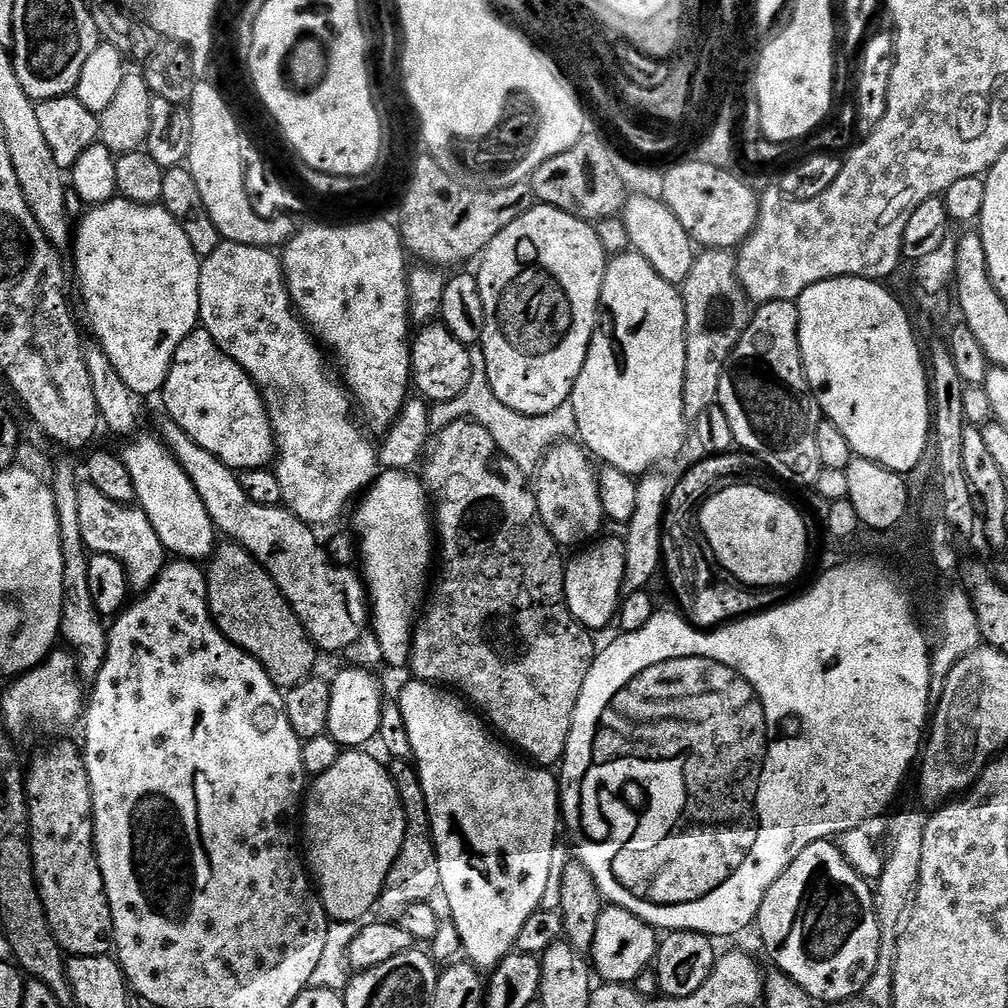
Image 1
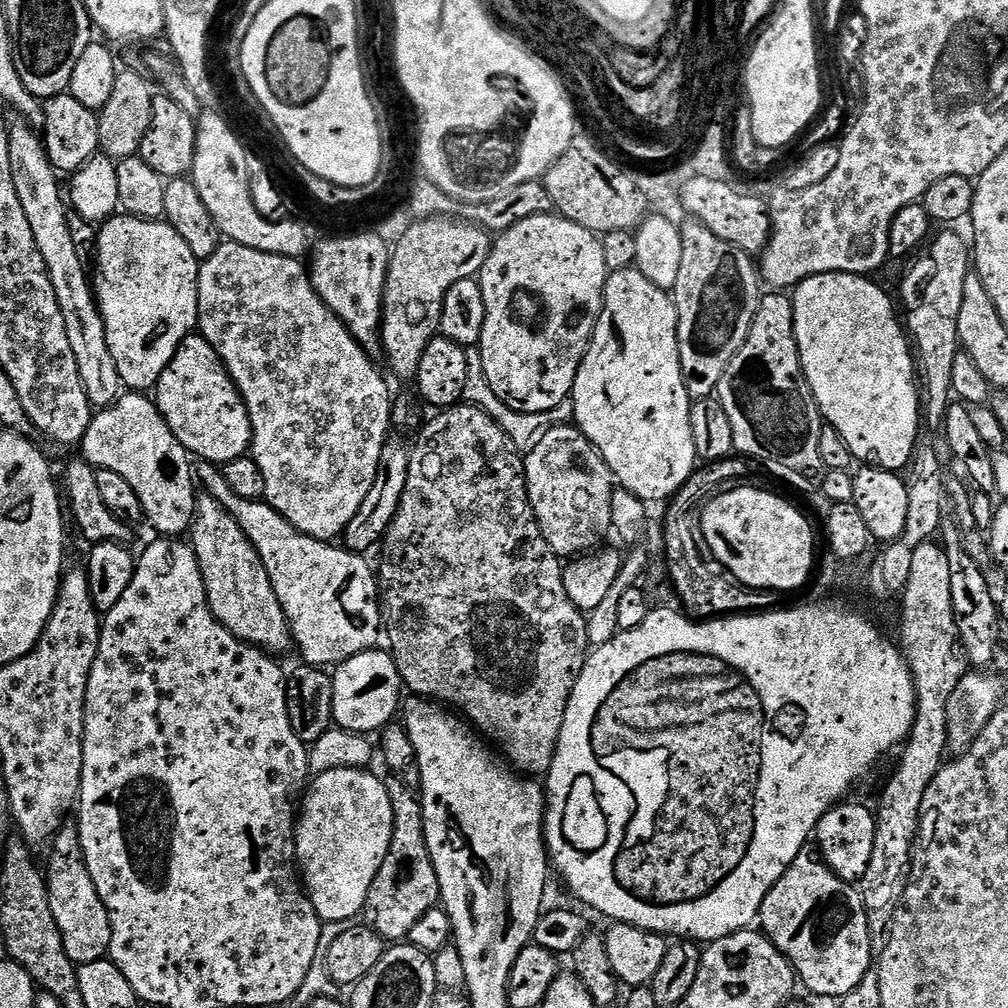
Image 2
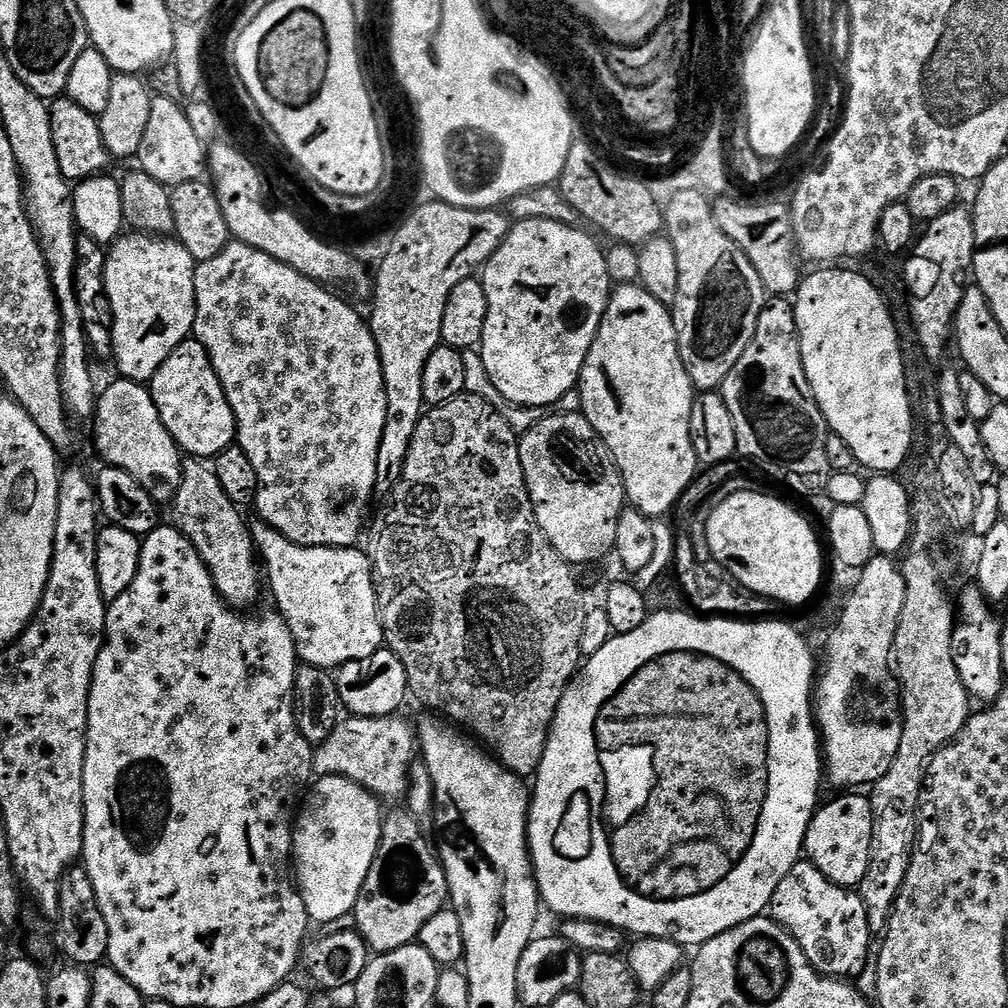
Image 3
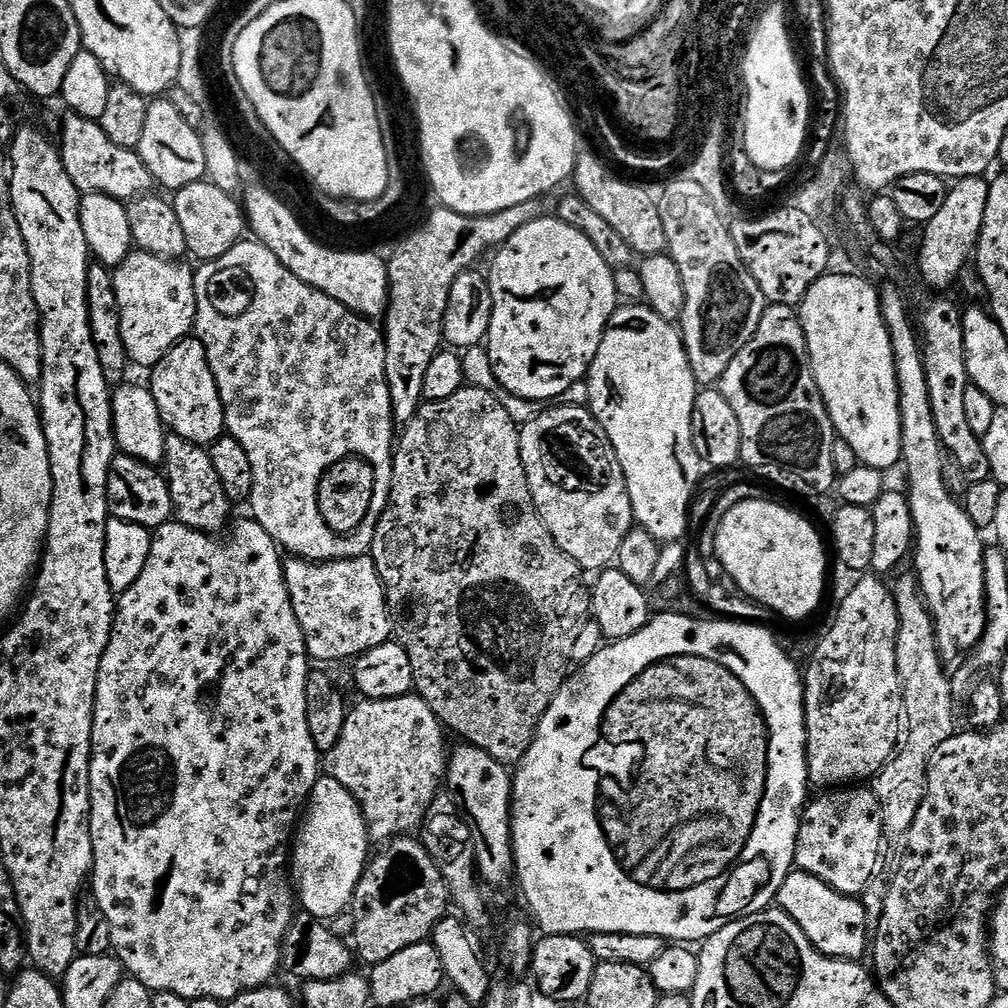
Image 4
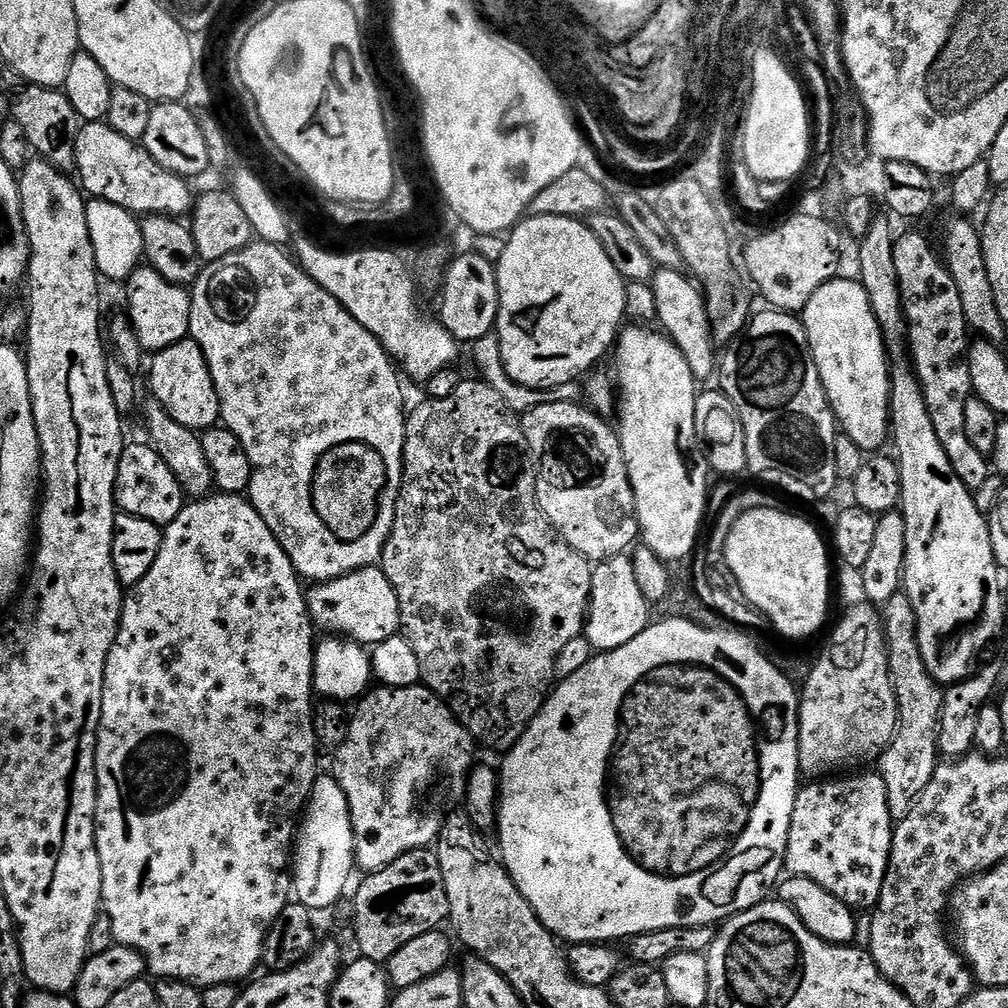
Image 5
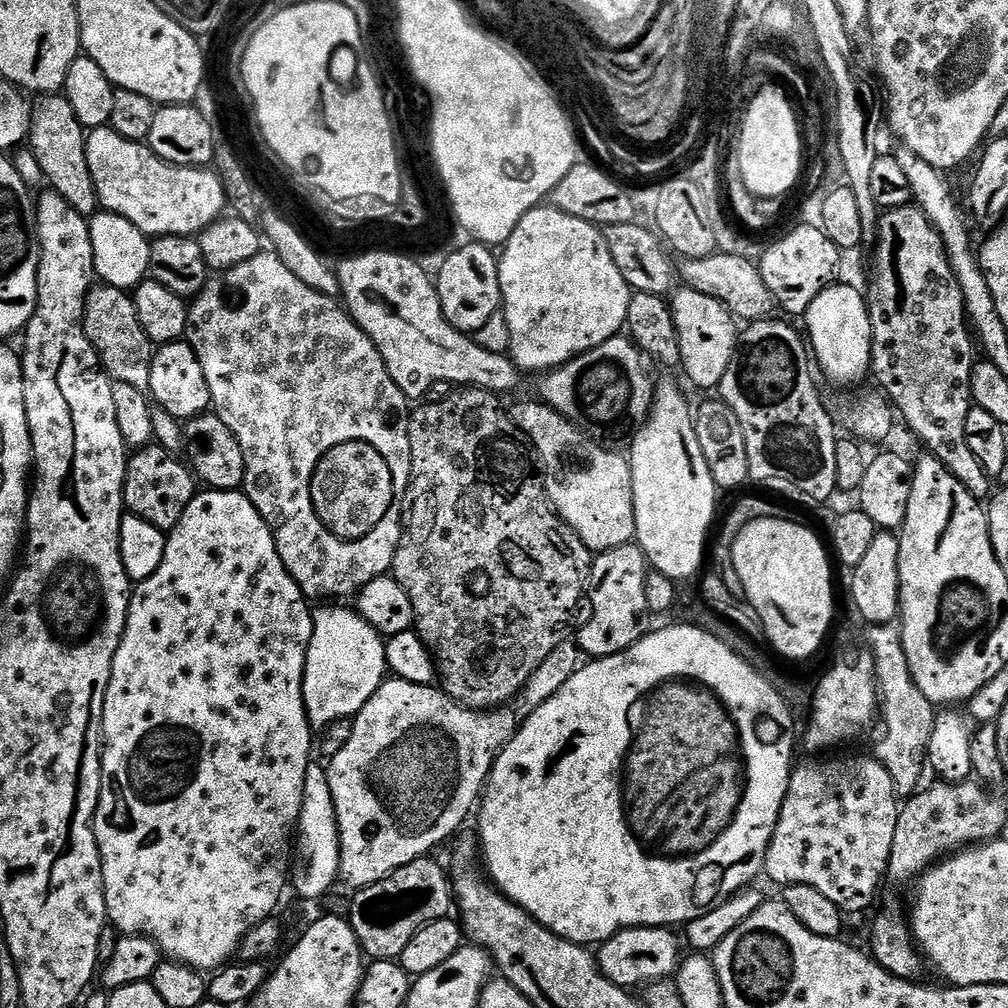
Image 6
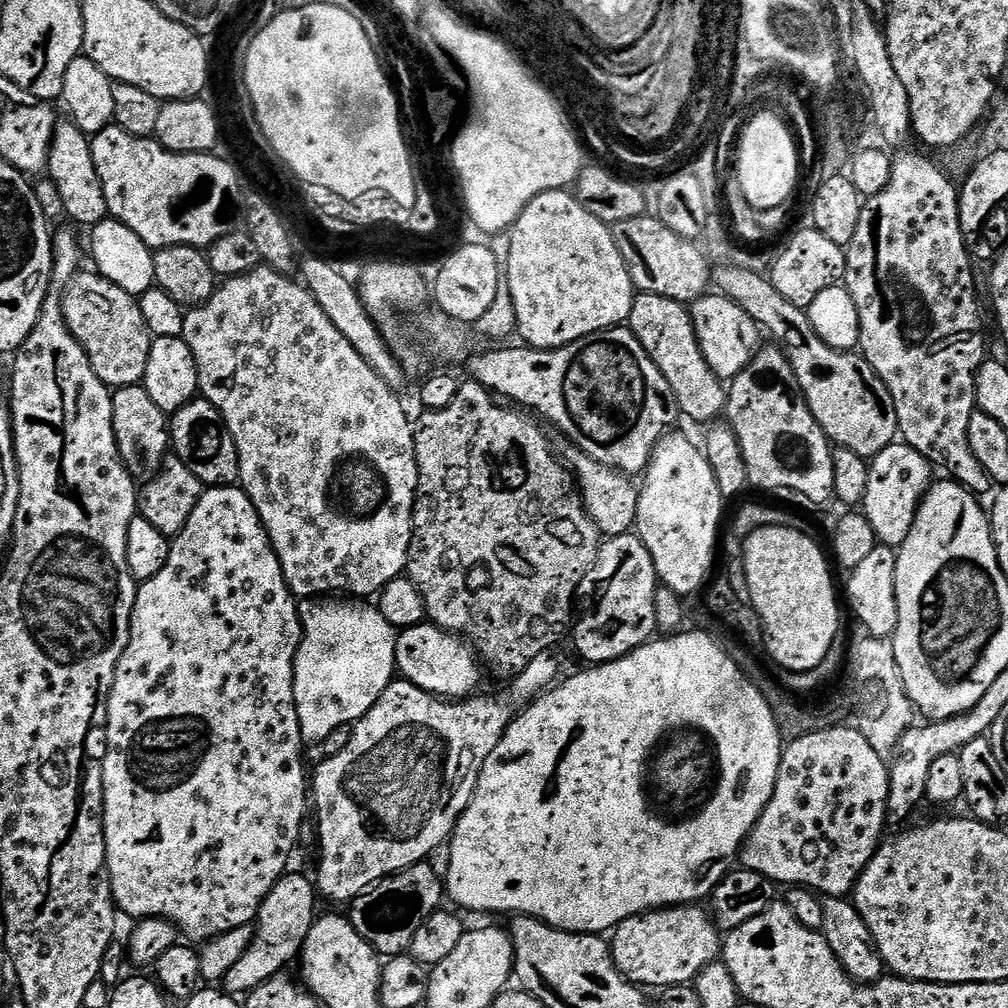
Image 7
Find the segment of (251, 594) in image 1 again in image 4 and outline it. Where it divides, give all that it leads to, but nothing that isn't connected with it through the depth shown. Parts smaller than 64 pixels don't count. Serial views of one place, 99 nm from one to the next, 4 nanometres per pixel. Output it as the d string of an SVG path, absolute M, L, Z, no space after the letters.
M172 433L166 434L165 456L162 468L168 478L173 517L179 524L191 529L215 535L229 525L232 502L226 498L226 492L215 473L207 449L200 444Z

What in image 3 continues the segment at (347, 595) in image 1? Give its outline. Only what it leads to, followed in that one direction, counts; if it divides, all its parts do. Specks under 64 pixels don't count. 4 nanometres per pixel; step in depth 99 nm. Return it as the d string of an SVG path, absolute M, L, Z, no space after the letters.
M263 522L251 525L255 550L276 599L275 611L284 617L296 640L296 655L310 666L339 670L343 664L365 660L385 647L376 604L372 561L359 547L307 548L290 542Z

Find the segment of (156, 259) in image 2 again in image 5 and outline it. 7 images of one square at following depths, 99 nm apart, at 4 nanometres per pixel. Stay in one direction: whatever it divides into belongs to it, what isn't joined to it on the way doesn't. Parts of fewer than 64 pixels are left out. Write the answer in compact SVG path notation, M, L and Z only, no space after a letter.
M147 266L137 268L128 277L126 287L128 287L126 315L145 353L155 354L163 348L174 346L188 336L192 297L187 287L166 282L162 274Z

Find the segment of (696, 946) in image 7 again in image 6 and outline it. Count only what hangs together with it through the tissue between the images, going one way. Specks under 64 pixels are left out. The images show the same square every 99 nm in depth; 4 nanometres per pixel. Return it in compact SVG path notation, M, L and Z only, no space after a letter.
M668 926L623 928L595 949L596 965L607 980L629 990L639 989L645 984L651 984L653 980L667 980L679 968L682 959L681 937L677 933L676 937L672 932L675 931Z

